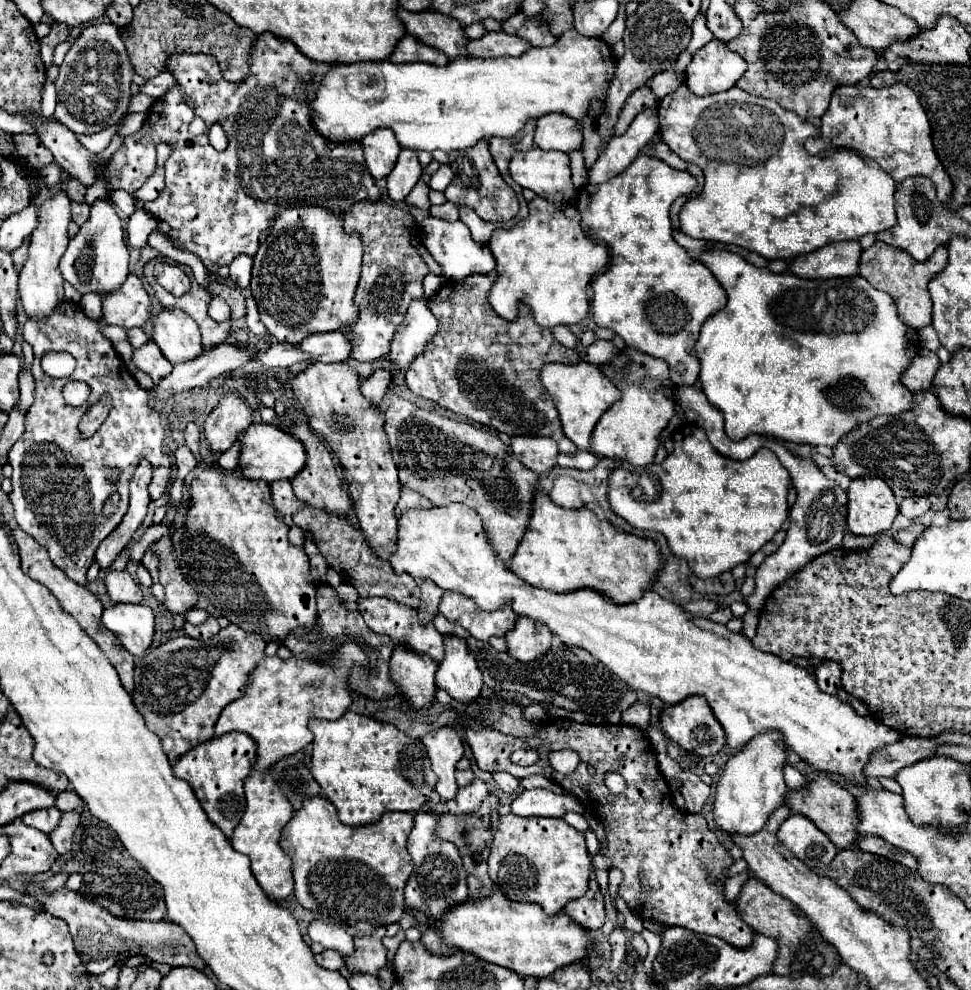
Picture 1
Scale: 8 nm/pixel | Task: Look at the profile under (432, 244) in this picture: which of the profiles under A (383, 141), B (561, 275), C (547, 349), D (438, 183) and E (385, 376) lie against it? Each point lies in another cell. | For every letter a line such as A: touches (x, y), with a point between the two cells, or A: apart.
A: apart
B: touches (493, 256)
C: touches (466, 276)
D: apart
E: apart

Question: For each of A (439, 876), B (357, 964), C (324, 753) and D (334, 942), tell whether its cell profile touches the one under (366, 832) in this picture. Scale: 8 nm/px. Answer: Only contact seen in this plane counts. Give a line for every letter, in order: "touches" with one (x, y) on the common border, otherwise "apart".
A: touches (410, 857)
B: touches (375, 929)
C: touches (361, 824)
D: touches (336, 925)

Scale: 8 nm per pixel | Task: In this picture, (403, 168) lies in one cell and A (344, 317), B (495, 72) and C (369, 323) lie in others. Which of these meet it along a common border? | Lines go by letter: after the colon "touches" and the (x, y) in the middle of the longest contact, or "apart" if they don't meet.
A: apart
B: touches (410, 148)
C: touches (397, 201)

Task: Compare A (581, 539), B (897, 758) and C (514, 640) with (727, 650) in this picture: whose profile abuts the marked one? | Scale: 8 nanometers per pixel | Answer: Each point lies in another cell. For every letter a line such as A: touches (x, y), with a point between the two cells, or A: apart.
A: touches (575, 589)
B: touches (872, 753)
C: touches (538, 621)

